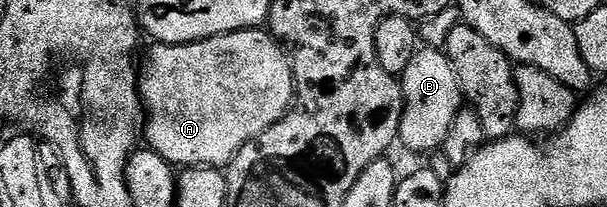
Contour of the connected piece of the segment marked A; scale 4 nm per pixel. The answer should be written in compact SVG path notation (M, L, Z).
M254 29L251 31L232 31L226 35L216 35L210 39L201 39L197 43L178 43L176 45L153 45L153 48L149 51L149 56L145 59L145 71L143 67L143 74L139 79L139 90L141 93L141 101L143 104L144 114L147 116L147 143L149 139L148 146L155 153L159 153L159 157L163 157L169 163L172 163L174 168L177 169L196 169L198 167L207 167L210 169L225 169L228 168L229 164L232 163L233 159L236 158L238 153L240 153L248 143L255 142L261 136L264 136L266 133L272 132L273 127L277 123L280 123L286 115L289 114L291 108L295 103L295 80L293 78L293 65L292 62L282 44L278 43L272 35L269 34L268 30L265 29Z

